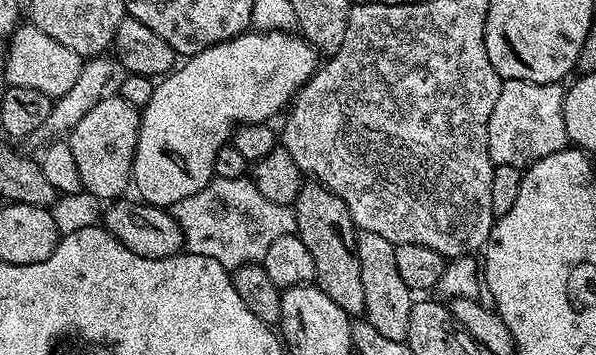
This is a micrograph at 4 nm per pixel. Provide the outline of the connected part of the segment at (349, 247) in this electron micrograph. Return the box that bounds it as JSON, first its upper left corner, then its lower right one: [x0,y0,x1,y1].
[295,182,365,318]

